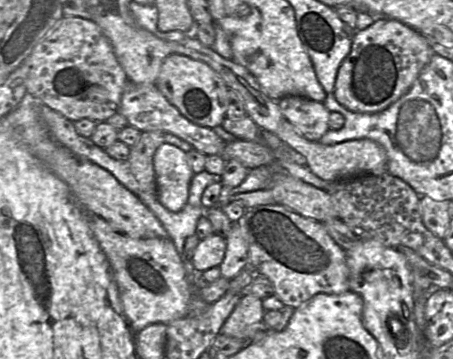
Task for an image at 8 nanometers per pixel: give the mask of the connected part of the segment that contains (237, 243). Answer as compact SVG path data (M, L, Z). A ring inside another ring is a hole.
M243 215L238 221L232 222L231 230L226 237L225 257L218 267L222 277L232 279L247 264L249 264L249 244Z

